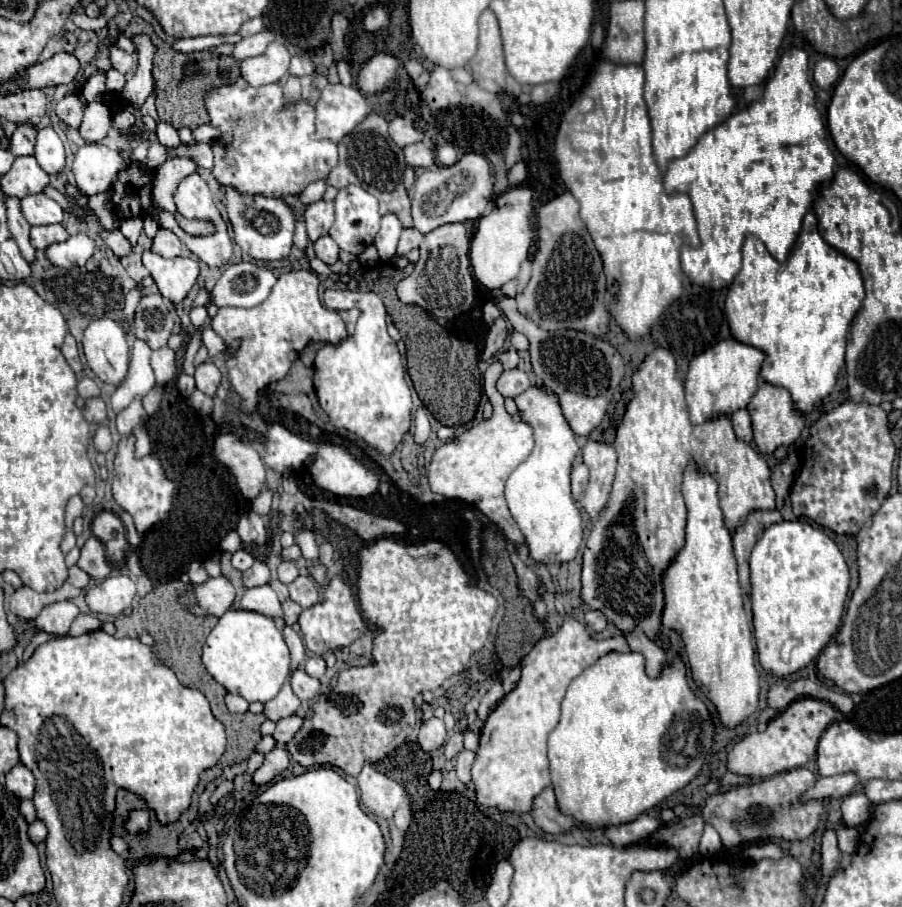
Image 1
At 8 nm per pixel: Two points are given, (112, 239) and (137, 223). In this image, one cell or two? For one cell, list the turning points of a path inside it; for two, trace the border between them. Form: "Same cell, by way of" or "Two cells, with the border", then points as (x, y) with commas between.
Two cells, with the border (118, 230), (121, 230), (121, 233), (127, 238), (127, 241), (129, 241), (130, 246), (132, 246), (132, 248)

